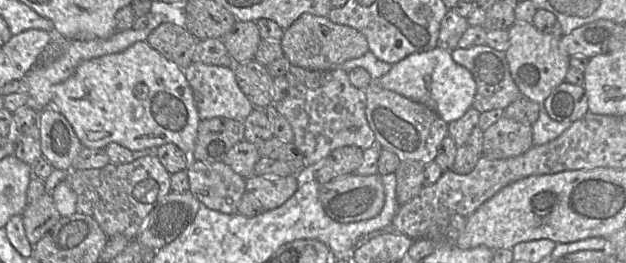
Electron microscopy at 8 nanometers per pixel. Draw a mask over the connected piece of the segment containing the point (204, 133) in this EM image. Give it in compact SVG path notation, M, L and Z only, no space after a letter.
M215 117L201 120L192 160L203 163L223 162L230 149L245 140L242 121Z

